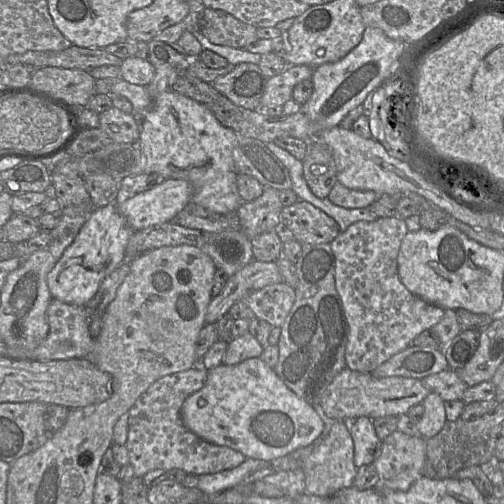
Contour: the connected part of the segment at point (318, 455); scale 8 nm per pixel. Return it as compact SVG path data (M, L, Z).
M336 420L328 434L313 448L301 466L305 475L306 494L332 497L338 491L353 486L357 468L354 465L354 444L349 423Z

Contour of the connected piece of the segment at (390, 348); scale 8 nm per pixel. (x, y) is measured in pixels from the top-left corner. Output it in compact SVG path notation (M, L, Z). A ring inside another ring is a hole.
M384 217L372 222L358 221L330 243L335 257L336 289L349 324L345 351L346 367L353 371L371 373L393 355L409 347L416 336L432 328L444 316L444 308L413 295L398 277L398 253L408 231L405 219Z

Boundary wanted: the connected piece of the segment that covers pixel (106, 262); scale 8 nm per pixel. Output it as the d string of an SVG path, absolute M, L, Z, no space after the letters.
M117 204L94 208L74 241L47 274L52 298L67 304L87 306L102 281L126 260L126 247L134 232L120 214Z

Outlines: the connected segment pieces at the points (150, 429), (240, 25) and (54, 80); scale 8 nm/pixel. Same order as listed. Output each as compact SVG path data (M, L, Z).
M196 366L161 377L142 393L129 409L126 448L134 475L142 478L146 473L162 469L181 469L187 474L214 474L241 465L246 457L227 446L209 443L188 430L181 418L184 401L199 391L206 383L208 371Z
M205 8L199 15L198 31L216 45L243 49L257 41L257 28L230 13Z
M54 66L35 68L29 84L34 90L84 108L96 94L95 79L89 71Z

